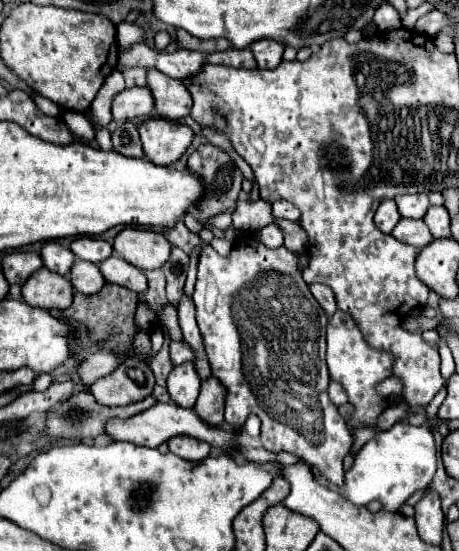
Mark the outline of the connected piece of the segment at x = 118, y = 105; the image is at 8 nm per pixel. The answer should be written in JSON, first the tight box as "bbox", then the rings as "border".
{"bbox":[112,86,154,120],"border":[[[134,86],[120,92],[112,102],[114,120],[130,120],[138,116],[150,116],[154,110],[154,98],[148,86]]]}

